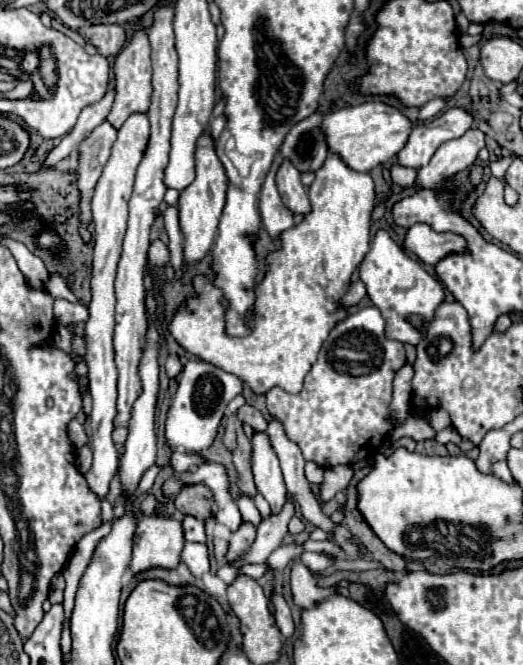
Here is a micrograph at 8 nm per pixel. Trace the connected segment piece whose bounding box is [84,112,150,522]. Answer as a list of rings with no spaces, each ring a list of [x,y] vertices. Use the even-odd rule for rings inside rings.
[[[134,112],[128,116],[128,120],[118,130],[118,140],[112,146],[112,156],[108,164],[104,166],[104,172],[94,188],[92,196],[92,218],[96,226],[94,236],[94,262],[92,262],[92,288],[90,288],[90,302],[88,302],[88,320],[84,326],[84,344],[86,344],[86,366],[88,366],[88,378],[90,378],[90,394],[94,400],[92,414],[90,414],[90,448],[94,452],[94,464],[90,472],[86,474],[88,486],[92,492],[100,496],[102,502],[102,522],[112,520],[112,504],[104,500],[104,494],[108,492],[108,484],[114,476],[114,470],[118,466],[116,448],[112,442],[112,420],[116,416],[116,364],[114,364],[114,348],[112,348],[112,332],[114,332],[114,276],[116,266],[122,252],[122,240],[126,234],[126,222],[128,222],[128,200],[134,186],[134,174],[136,168],[146,152],[150,136],[150,124],[148,116],[144,112]]]

